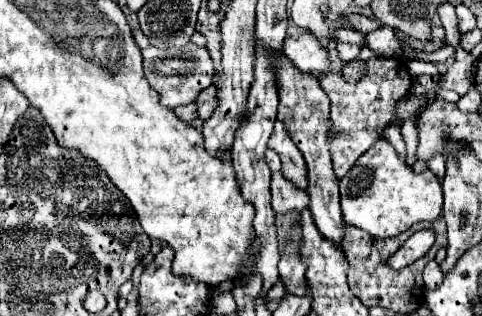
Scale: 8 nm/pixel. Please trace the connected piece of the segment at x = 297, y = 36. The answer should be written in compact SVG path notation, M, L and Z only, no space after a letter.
M308 31L290 33L284 39L284 55L296 69L312 75L320 75L330 67L328 51Z

